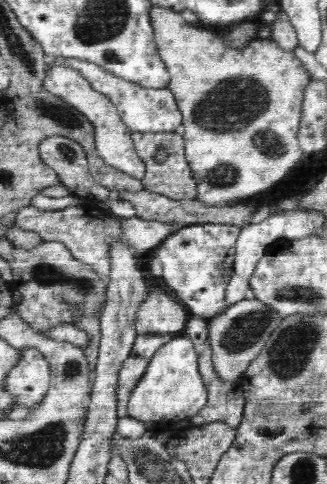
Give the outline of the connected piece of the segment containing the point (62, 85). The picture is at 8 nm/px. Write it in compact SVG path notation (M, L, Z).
M55 64L46 71L42 87L51 95L65 100L67 105L77 108L91 122L94 127L96 153L102 156L102 160L109 167L116 167L137 179L144 176L146 165L141 161L132 142L133 132L123 123L112 101L106 95L95 91L81 72L63 64Z

